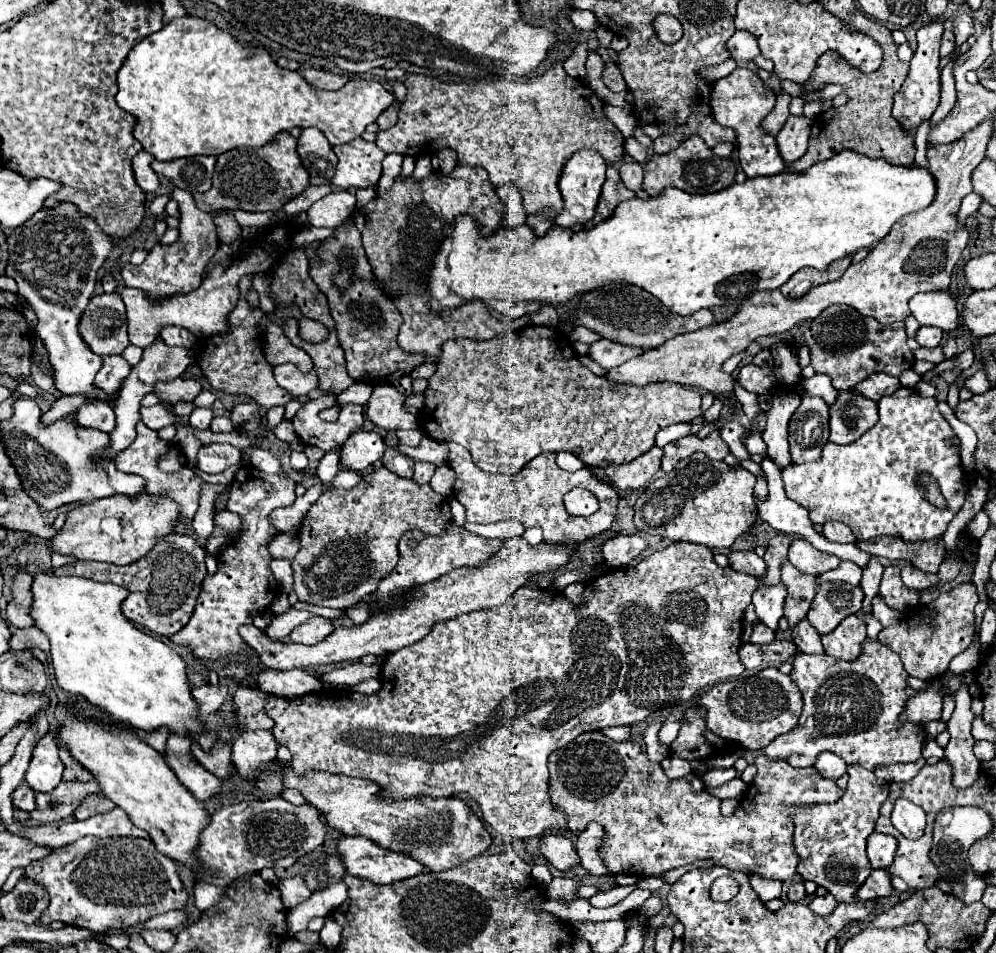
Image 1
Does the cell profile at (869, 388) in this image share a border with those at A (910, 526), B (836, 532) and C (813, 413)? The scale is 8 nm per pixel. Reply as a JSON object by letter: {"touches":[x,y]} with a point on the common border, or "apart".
{"A":{"touches":[889,394]},"B":"apart","C":"apart"}

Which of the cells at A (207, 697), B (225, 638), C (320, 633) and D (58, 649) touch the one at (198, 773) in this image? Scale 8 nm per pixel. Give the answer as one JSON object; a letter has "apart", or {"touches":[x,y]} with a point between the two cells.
{"A":"apart","B":"apart","C":"apart","D":{"touches":[182,735]}}

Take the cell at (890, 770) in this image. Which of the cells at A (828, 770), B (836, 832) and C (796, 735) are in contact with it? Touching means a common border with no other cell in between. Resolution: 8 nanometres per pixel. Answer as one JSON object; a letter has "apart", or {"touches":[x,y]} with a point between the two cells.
{"A":"apart","B":{"touches":[879,778]},"C":{"touches":[896,762]}}

